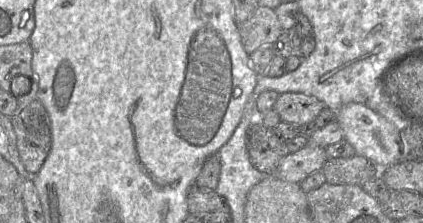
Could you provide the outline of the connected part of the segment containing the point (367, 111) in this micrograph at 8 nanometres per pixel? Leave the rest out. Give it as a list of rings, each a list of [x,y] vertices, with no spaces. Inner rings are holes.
[[[349,103],[336,111],[336,121],[340,124],[344,138],[362,156],[379,168],[387,168],[401,161],[400,131],[387,119],[365,104]]]

